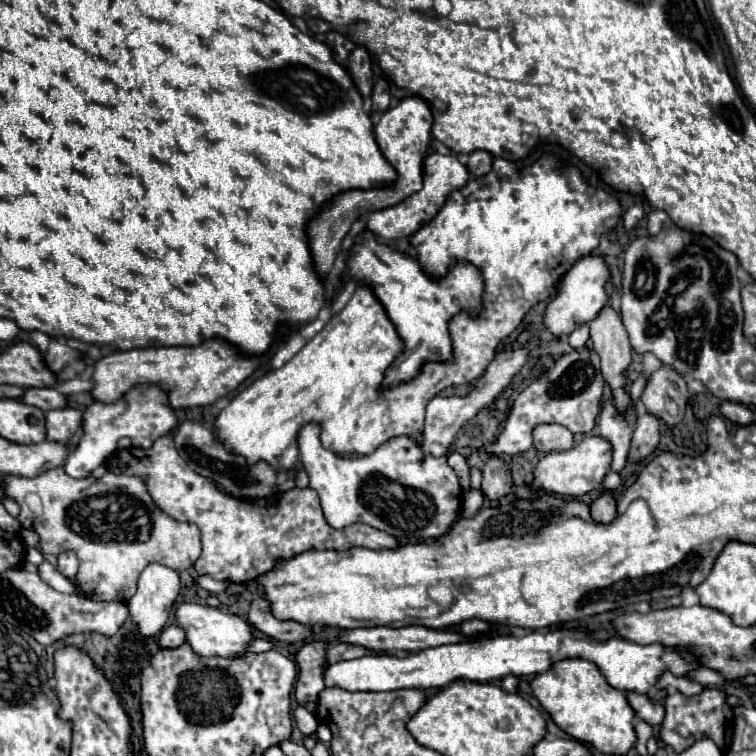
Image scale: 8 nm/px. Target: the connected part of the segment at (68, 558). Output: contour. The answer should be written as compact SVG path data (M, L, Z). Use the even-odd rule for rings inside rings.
M62 552L60 556L58 556L58 566L56 566L56 570L62 574L62 576L66 576L66 578L74 578L76 576L76 572L78 572L78 560L76 560L76 554L74 552Z

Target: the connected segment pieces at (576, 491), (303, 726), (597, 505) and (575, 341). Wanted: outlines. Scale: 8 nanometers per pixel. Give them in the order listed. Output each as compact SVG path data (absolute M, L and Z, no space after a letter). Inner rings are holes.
M586 436L580 444L566 452L550 452L546 454L532 472L532 482L528 484L532 492L548 490L562 496L584 496L590 490L596 490L606 472L610 470L610 444L598 436Z
M298 706L298 708L294 710L294 720L296 720L298 730L300 730L302 734L306 734L306 736L310 736L312 732L316 732L316 728L318 728L316 716L314 716L312 712L308 712L304 706Z
M604 492L590 504L590 514L594 522L600 524L610 524L616 516L616 500L610 496L610 492Z
M588 324L576 326L576 330L572 330L572 332L568 334L568 342L570 342L572 348L582 348L582 346L586 346L586 342L588 342Z

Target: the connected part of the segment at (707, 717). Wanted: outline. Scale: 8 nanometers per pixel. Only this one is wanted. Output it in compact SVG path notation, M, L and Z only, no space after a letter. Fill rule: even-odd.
M704 688L696 696L684 696L682 692L672 692L666 696L666 716L660 726L660 740L670 746L676 754L692 746L698 738L712 738L722 752L730 748L734 730L734 710L726 702L726 692L720 688Z

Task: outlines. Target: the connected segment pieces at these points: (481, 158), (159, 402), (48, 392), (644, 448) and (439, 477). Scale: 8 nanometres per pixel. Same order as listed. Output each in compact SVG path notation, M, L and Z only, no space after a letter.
M476 150L470 154L470 160L468 160L468 170L474 174L474 176L484 176L488 174L492 168L492 154L486 152L486 150Z
M144 384L132 388L120 402L116 404L104 404L104 402L92 402L82 420L82 436L78 440L78 446L72 450L72 454L66 458L64 470L72 478L86 478L96 466L102 466L110 454L114 454L116 444L122 436L128 436L136 442L138 448L150 448L154 440L158 440L162 434L172 432L178 426L174 410L166 402L166 394L154 386Z
M50 386L26 388L24 394L18 400L24 402L24 404L30 404L30 406L36 406L40 410L54 410L54 408L64 408L66 406L66 396L58 394Z
M646 412L640 414L636 420L636 430L632 436L632 448L630 448L630 460L642 460L648 458L660 440L660 418Z
M308 424L298 434L298 448L302 466L310 478L310 488L318 492L326 522L332 528L346 528L356 522L364 522L372 528L378 528L394 538L402 540L426 540L426 538L440 538L450 530L454 520L460 514L462 502L462 488L454 470L448 466L446 456L430 458L418 450L418 446L408 436L390 438L384 442L376 452L368 456L352 456L342 458L320 444L320 426Z

